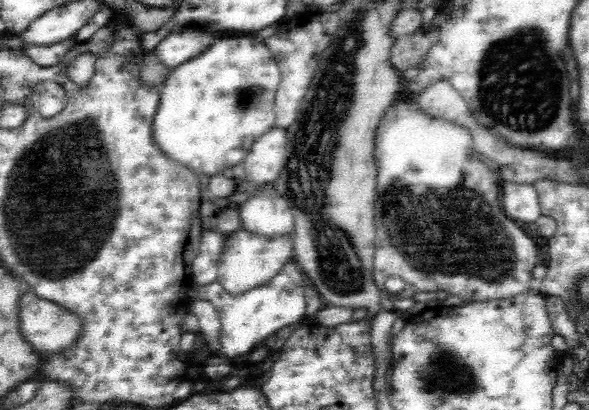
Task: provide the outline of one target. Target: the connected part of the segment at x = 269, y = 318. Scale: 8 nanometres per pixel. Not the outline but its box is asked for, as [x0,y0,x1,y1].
[194,261,306,357]

